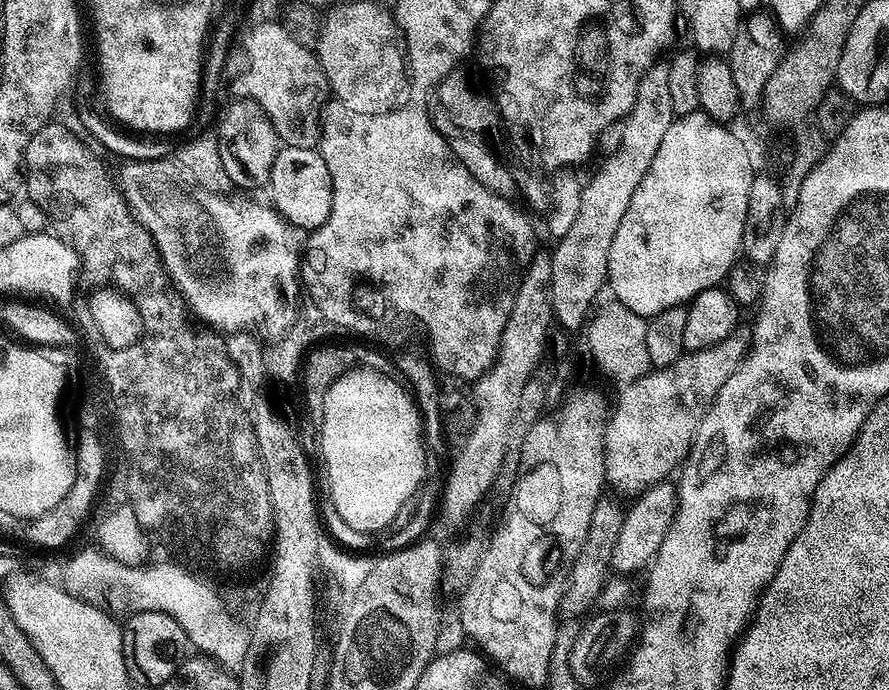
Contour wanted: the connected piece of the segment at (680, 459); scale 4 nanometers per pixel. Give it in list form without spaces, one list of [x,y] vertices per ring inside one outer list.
[[[747,331],[731,332],[722,342],[711,344],[709,348],[700,348],[697,352],[688,352],[665,368],[652,368],[646,375],[638,378],[633,384],[623,385],[620,397],[616,400],[616,409],[611,409],[604,429],[604,478],[607,487],[621,492],[624,496],[639,497],[655,484],[667,481],[668,476],[677,471],[688,459],[692,440],[702,418],[714,402],[718,390],[726,386],[726,378],[738,370],[740,361],[748,353],[750,336]]]

